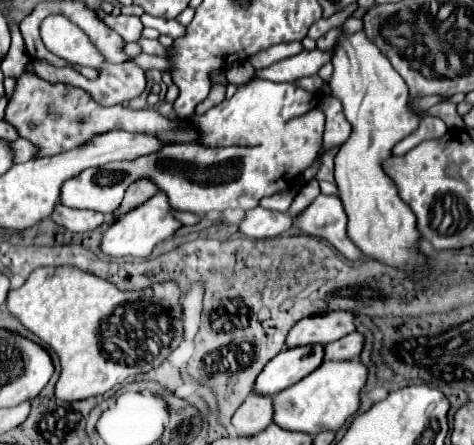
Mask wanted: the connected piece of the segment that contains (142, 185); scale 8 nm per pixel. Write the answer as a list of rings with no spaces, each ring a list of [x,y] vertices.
[[[138,178],[134,184],[128,186],[126,196],[124,196],[124,202],[122,202],[120,208],[114,212],[114,220],[116,220],[120,214],[132,210],[136,204],[146,202],[146,200],[152,198],[156,192],[158,192],[158,188],[156,188],[154,180],[150,180],[150,178]]]

